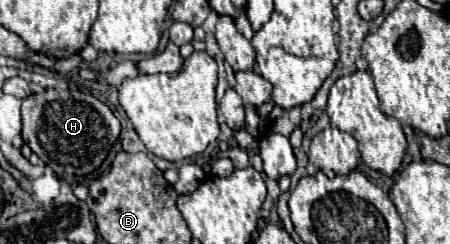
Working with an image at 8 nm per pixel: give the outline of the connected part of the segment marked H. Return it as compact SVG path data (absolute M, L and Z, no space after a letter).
M75 87L73 89L45 89L39 95L31 95L31 97L23 99L21 115L23 115L23 139L25 139L25 143L33 149L33 153L39 155L39 159L47 167L51 167L61 177L65 177L65 175L81 177L81 175L95 171L103 163L103 159L107 157L111 145L117 141L119 131L121 131L117 117L111 113L111 109L105 103L101 103L91 93L83 93Z

